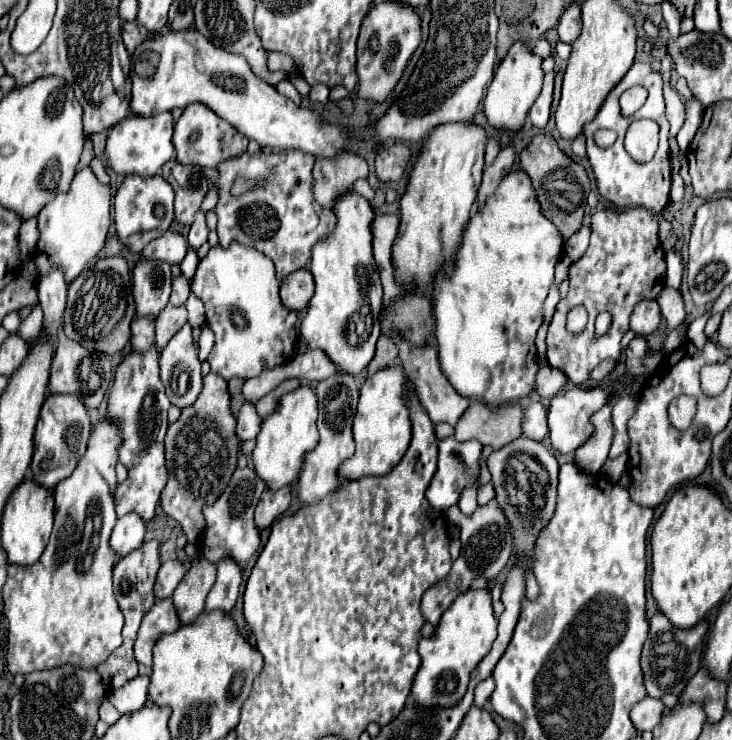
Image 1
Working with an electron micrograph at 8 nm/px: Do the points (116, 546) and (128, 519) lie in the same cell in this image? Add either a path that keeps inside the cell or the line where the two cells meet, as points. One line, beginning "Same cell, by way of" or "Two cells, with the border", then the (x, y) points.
Same cell, by way of (119, 531)

